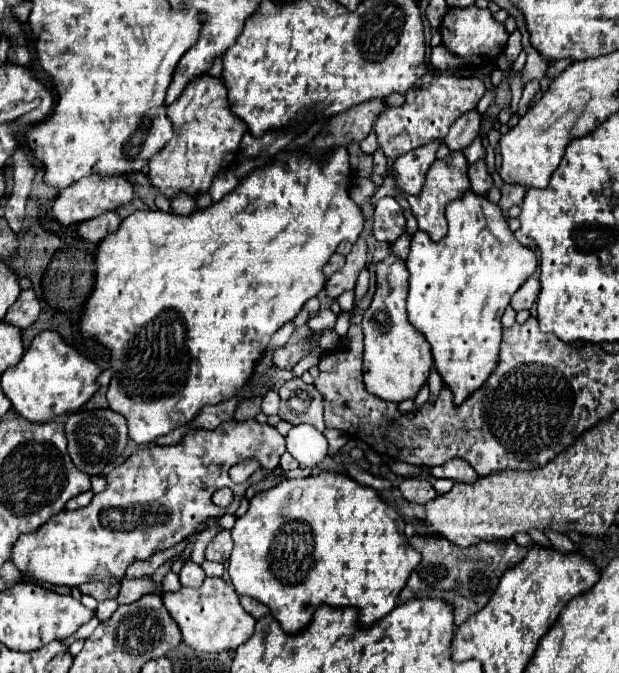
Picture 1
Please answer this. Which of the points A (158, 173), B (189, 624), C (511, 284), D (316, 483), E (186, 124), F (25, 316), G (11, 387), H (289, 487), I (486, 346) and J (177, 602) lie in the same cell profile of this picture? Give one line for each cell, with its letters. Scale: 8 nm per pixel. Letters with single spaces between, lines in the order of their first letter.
A E
B J
C I
D H
F
G

